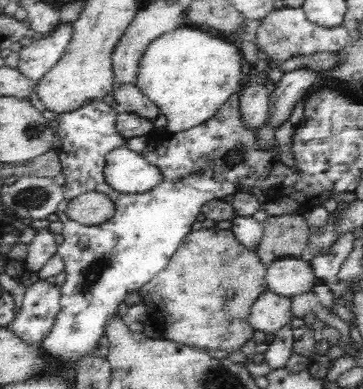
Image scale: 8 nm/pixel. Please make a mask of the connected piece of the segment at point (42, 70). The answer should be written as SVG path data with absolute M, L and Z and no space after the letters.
M72 22L58 24L48 37L36 37L30 45L19 51L19 64L17 68L33 83L36 83L54 64L62 57L66 46L74 35Z

